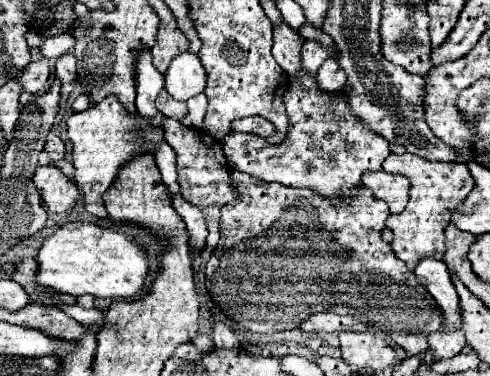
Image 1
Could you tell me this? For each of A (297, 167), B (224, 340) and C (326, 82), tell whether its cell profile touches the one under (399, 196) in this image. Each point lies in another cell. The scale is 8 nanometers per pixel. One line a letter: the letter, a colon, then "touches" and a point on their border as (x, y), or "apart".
A: touches (369, 171)
B: apart
C: apart

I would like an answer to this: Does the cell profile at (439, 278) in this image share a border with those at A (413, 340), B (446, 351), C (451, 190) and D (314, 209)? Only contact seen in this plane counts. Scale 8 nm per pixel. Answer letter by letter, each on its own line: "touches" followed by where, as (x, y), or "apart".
A: apart
B: touches (450, 332)
C: touches (426, 257)
D: touches (431, 297)

